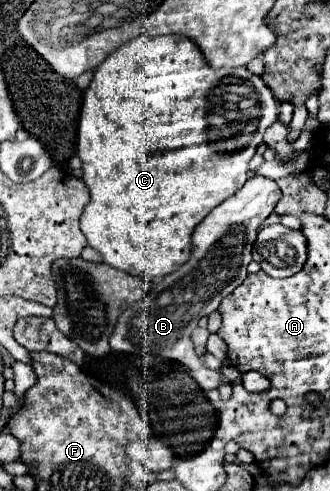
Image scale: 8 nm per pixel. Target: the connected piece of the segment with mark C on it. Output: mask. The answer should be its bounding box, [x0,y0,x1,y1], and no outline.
[76,35,278,281]

